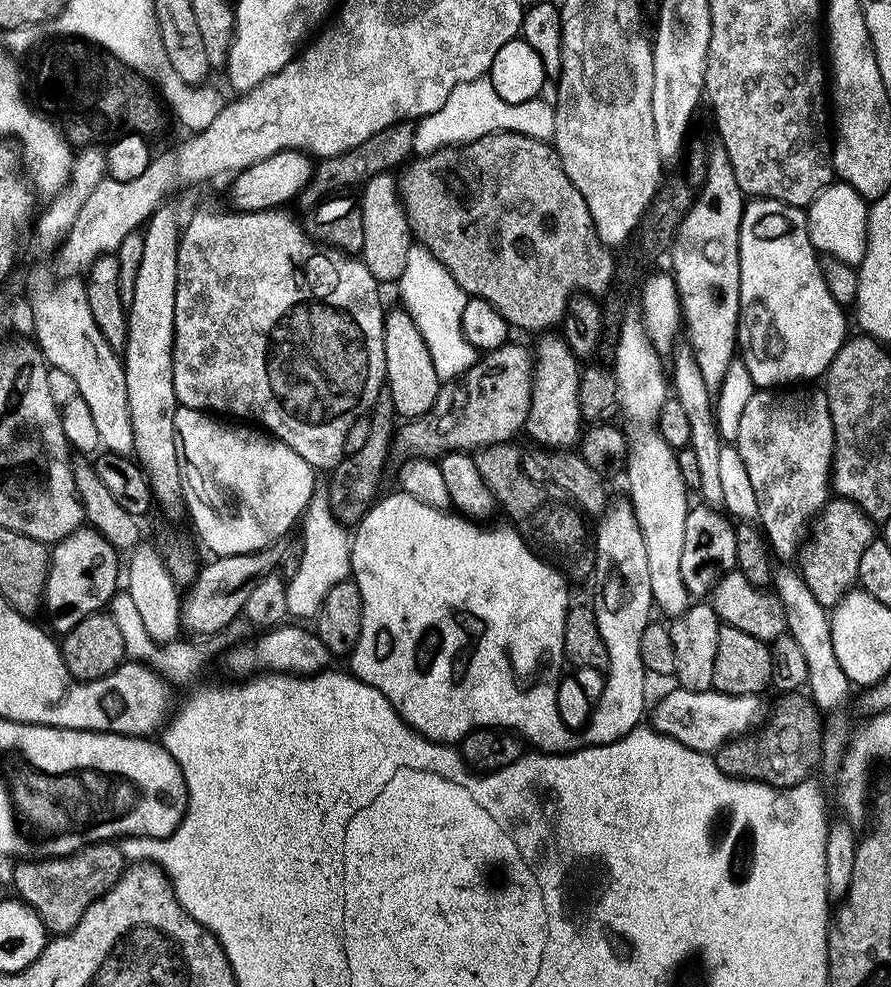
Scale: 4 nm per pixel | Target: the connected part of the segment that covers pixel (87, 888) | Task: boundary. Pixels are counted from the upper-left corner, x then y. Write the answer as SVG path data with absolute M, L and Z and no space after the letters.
M115 843L87 844L71 856L44 858L39 862L24 862L12 872L15 895L30 905L52 934L69 932L84 911L112 887L112 882L123 874L126 867L123 851Z

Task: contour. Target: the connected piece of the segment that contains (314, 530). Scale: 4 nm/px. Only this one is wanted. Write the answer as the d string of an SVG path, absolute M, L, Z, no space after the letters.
M313 495L304 515L300 519L298 539L302 542L302 560L299 563L298 574L287 581L284 593L288 616L297 616L300 620L311 621L322 606L322 598L338 582L349 579L352 571L352 541L349 531L333 516L327 495Z

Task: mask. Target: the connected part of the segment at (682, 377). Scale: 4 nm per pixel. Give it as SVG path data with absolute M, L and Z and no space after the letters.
M687 348L677 349L672 358L672 370L670 366L670 386L674 398L682 406L686 413L686 418L690 422L691 438L689 445L691 452L694 452L694 460L698 470L698 480L700 482L701 499L710 506L722 504L722 489L719 477L719 457L722 448L722 441L718 435L718 429L714 419L714 408L712 405L712 392L705 384L701 371L698 370L697 363L694 362L692 352Z

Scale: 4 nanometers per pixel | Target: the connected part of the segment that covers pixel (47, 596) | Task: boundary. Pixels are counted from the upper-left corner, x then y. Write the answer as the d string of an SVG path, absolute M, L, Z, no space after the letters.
M89 526L54 545L50 552L50 575L42 601L43 611L48 611L49 616L47 627L53 633L63 634L74 630L82 618L111 605L122 580L122 560L120 564L119 558L116 548Z

